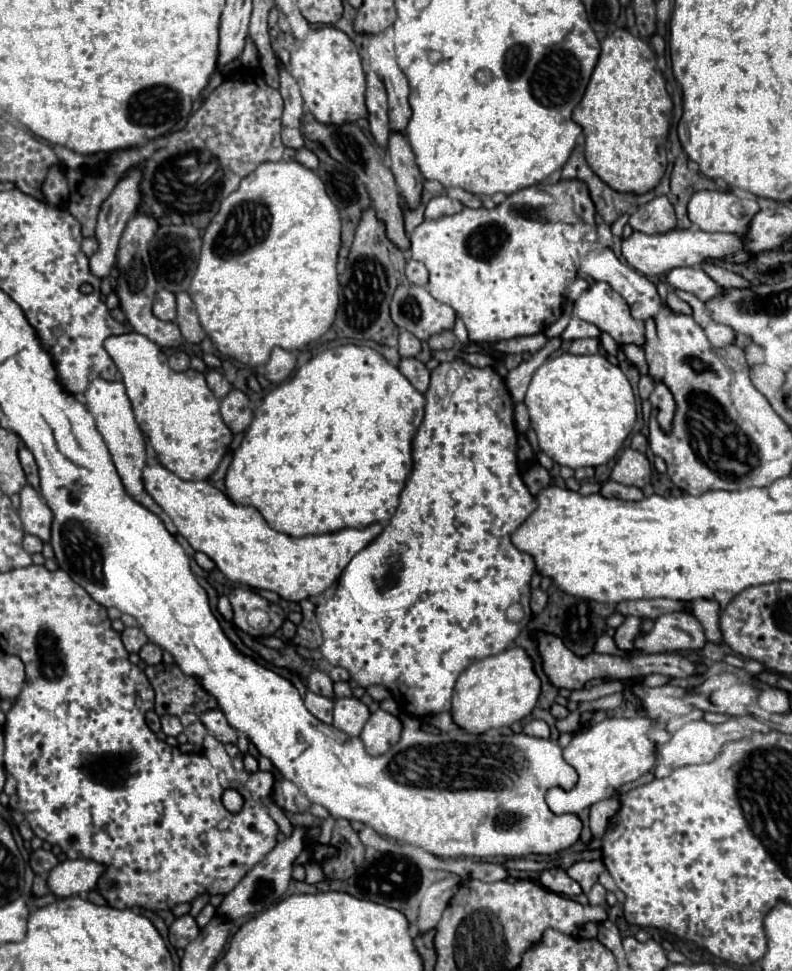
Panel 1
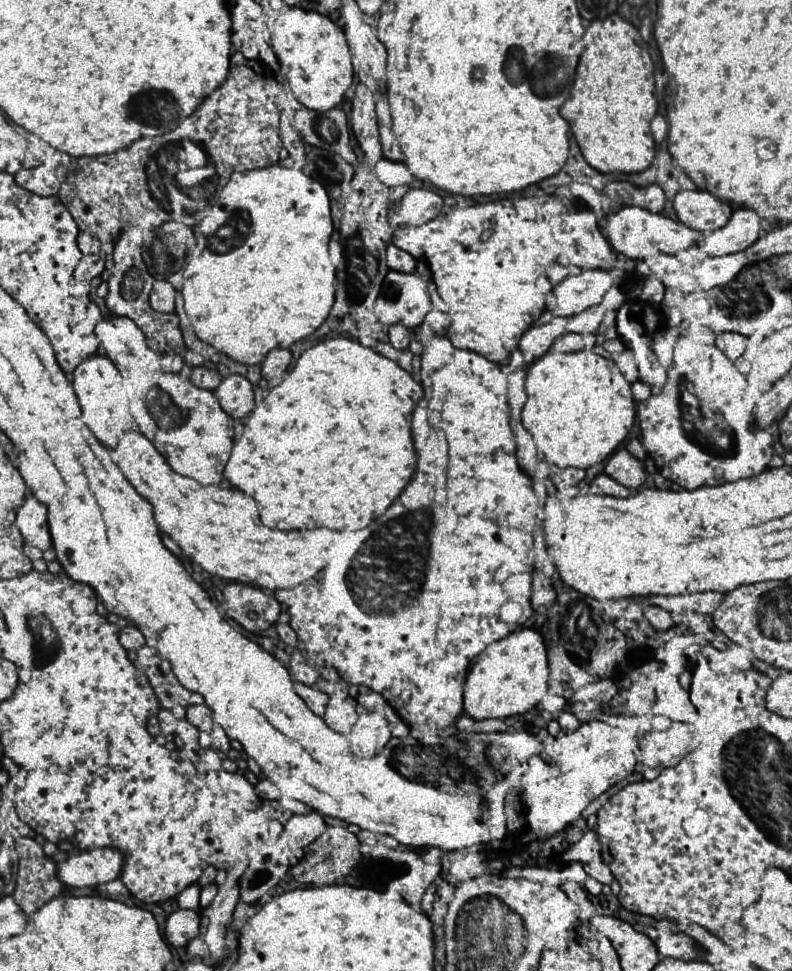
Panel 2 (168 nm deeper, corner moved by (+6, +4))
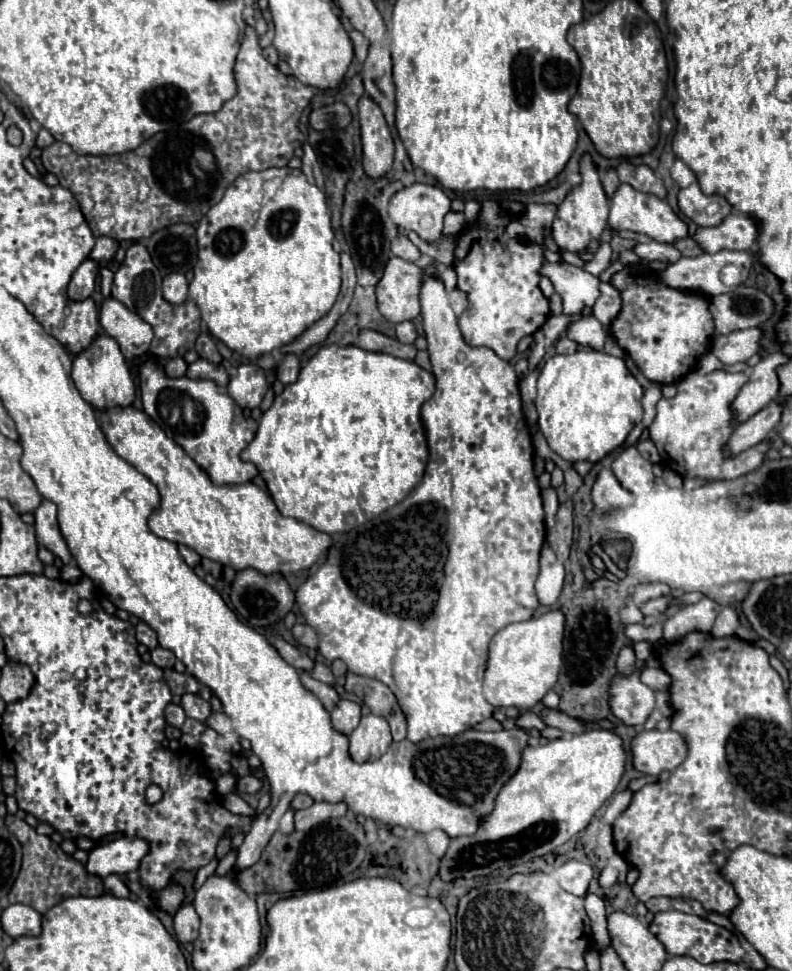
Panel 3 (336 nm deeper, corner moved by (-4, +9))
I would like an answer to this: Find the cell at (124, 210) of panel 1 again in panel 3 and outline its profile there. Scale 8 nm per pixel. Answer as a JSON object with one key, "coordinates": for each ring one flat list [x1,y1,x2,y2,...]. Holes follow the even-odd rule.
{"coordinates":[[83,261,69,281,67,287,69,301,85,301,93,293,97,273,99,273,99,265,95,261]]}

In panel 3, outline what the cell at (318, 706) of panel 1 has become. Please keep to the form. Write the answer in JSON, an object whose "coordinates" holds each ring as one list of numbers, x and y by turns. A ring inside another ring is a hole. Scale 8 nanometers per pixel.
{"coordinates":[[301,673,301,683,303,683,303,687,305,687,307,691,311,691,313,695,317,695,317,699,325,705,327,711,333,711,333,707,335,707,337,701,339,701,339,695,337,695,337,691,335,691,331,685,313,679,309,673]]}

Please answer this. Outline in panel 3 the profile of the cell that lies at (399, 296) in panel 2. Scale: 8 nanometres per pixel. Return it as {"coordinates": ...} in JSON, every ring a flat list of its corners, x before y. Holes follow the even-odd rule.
{"coordinates":[[391,257,383,269,375,293,377,305,385,319,393,323,411,321,421,313,419,305,419,287,421,287,421,269,415,263,409,263,399,257]]}

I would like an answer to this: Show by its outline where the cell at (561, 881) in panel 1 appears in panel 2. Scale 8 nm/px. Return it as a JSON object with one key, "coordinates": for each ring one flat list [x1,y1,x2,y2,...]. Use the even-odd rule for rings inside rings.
{"coordinates":[[563,882,559,888,579,906,579,918,581,918,581,920,585,920,585,918,589,918,589,916,593,916,593,914,601,914,601,904,599,904,599,900,597,900,595,896,587,894,587,892,583,890,583,886,579,886,579,884,575,884,575,882]]}

